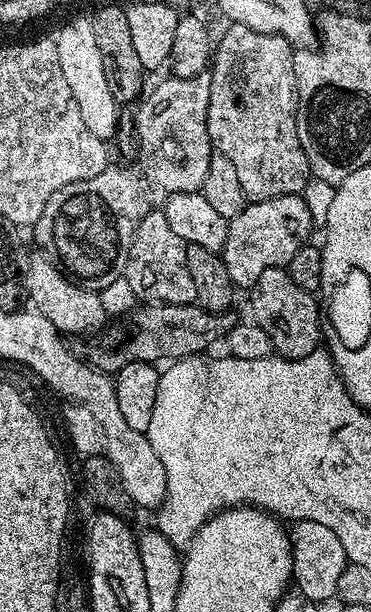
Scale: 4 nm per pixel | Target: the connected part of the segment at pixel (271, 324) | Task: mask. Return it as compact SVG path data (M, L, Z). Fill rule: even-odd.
M285 268L263 270L253 283L249 304L253 307L253 323L267 330L274 353L286 360L298 360L311 354L322 343L321 320L319 319L319 300L316 295L296 282L291 282L291 274Z

